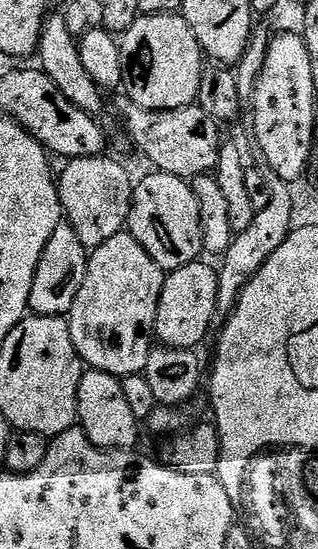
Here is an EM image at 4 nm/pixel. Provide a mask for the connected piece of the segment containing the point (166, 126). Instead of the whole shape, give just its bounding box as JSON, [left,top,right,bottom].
[118,98,224,178]

